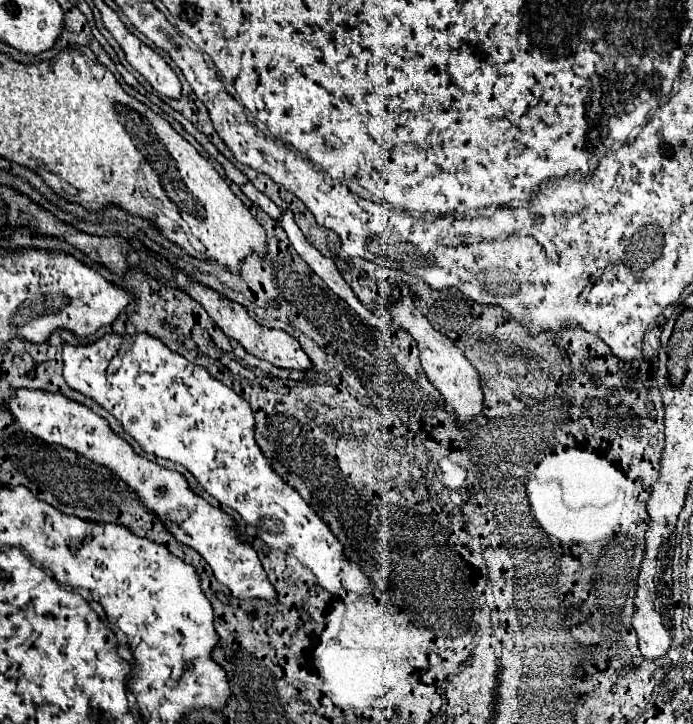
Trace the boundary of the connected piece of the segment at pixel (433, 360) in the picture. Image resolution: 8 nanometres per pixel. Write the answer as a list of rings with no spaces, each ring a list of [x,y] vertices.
[[[401,298],[399,302],[389,304],[387,312],[391,314],[393,322],[399,328],[407,330],[413,336],[413,340],[417,342],[423,370],[425,370],[427,378],[433,382],[433,386],[445,396],[445,408],[449,412],[455,412],[461,424],[471,420],[475,414],[479,414],[481,412],[481,404],[483,404],[483,392],[479,388],[479,374],[471,366],[471,362],[463,356],[463,352],[447,336],[443,336],[441,332],[433,330],[429,320],[415,308],[411,298]]]

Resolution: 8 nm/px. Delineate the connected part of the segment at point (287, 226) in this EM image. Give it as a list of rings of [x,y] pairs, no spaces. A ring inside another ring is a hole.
[[[283,210],[283,212],[281,212],[281,218],[277,220],[277,224],[279,224],[279,226],[283,228],[283,232],[289,236],[289,242],[293,244],[293,248],[297,250],[297,254],[303,258],[303,262],[305,262],[339,298],[343,298],[343,300],[349,304],[349,308],[353,308],[367,324],[377,326],[377,328],[387,328],[387,326],[391,324],[387,312],[379,318],[379,316],[375,316],[373,312],[369,312],[369,310],[357,300],[357,296],[353,294],[353,290],[349,288],[349,284],[343,280],[343,276],[341,276],[339,270],[335,268],[333,260],[325,258],[319,250],[315,250],[315,248],[307,242],[307,238],[303,236],[303,232],[297,228],[291,210]]]

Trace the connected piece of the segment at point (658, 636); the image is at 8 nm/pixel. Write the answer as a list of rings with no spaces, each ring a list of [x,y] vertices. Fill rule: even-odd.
[[[649,604],[649,618],[637,618],[637,614],[635,614],[631,624],[637,632],[637,638],[645,638],[645,642],[649,642],[649,648],[641,650],[641,654],[647,660],[657,660],[669,652],[673,636],[671,636],[671,630],[663,624],[661,612],[651,612],[651,610],[653,608]]]

